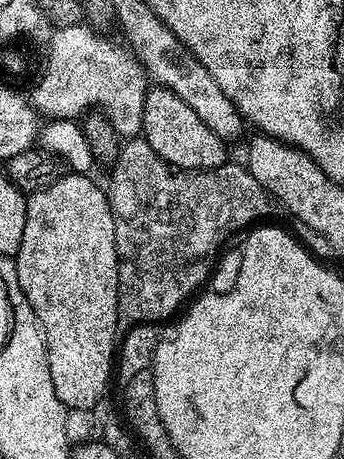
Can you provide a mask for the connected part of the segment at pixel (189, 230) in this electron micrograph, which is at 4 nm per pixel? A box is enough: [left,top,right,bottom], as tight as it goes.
[107,138,279,325]

